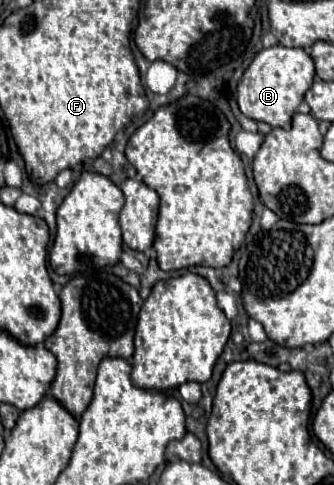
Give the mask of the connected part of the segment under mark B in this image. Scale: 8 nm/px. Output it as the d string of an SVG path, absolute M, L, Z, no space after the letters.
M283 45L261 49L239 81L237 87L239 109L243 111L243 115L255 121L269 123L271 127L289 129L293 113L301 105L307 89L313 83L313 77L315 77L313 61L303 49L289 49Z

